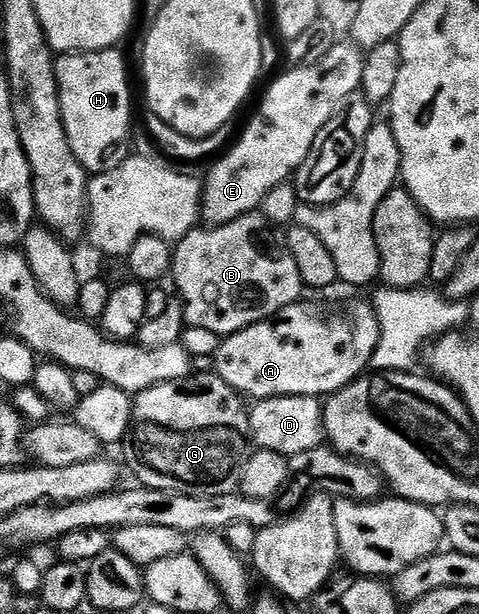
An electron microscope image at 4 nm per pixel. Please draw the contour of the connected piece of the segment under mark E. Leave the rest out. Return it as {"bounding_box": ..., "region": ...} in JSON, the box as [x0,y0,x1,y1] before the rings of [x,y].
{"bounding_box":[201,42,364,225],"region":[[[336,42],[333,50],[329,50],[329,54],[321,58],[321,62],[304,68],[291,68],[268,86],[255,117],[247,124],[247,129],[244,132],[242,129],[238,139],[214,161],[216,164],[212,166],[207,180],[205,176],[201,216],[208,225],[228,224],[242,216],[252,215],[262,205],[265,194],[269,194],[273,186],[288,183],[298,172],[301,162],[309,158],[309,150],[313,150],[313,138],[317,138],[317,130],[321,130],[321,126],[325,126],[325,122],[329,122],[329,118],[333,118],[360,91],[364,53],[354,43],[346,43]]]}

